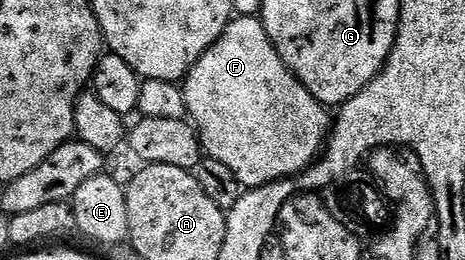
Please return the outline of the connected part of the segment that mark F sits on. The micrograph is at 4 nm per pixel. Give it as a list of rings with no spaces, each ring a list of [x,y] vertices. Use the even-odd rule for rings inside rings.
[[[234,17],[233,21],[229,23],[229,27],[223,32],[223,36],[219,36],[219,40],[215,40],[215,44],[189,69],[188,74],[186,74],[183,79],[183,89],[185,92],[185,109],[188,117],[191,119],[192,125],[196,129],[197,135],[201,137],[202,151],[204,151],[208,157],[219,160],[219,164],[227,164],[227,168],[231,168],[231,172],[235,172],[235,180],[239,180],[239,184],[243,188],[266,186],[267,184],[278,182],[284,178],[296,178],[297,175],[302,174],[308,166],[312,166],[313,163],[321,157],[322,150],[325,149],[325,144],[331,129],[330,111],[322,102],[315,100],[315,96],[311,96],[311,92],[307,92],[307,88],[303,88],[303,84],[299,79],[283,64],[279,52],[275,52],[271,40],[263,28],[260,17]]]

